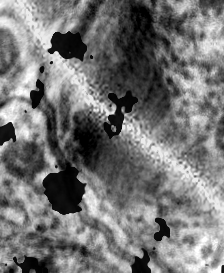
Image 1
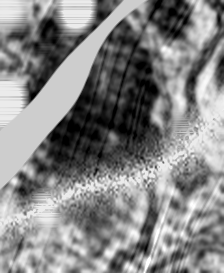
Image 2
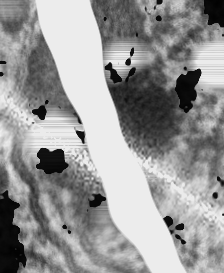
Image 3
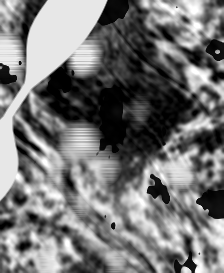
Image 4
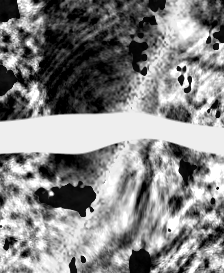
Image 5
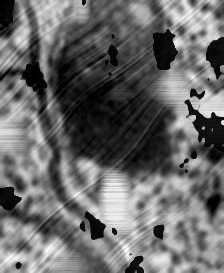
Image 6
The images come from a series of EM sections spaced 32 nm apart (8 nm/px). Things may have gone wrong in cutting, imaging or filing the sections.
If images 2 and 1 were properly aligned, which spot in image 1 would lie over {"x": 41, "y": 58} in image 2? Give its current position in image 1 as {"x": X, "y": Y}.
{"x": 151, "y": 48}

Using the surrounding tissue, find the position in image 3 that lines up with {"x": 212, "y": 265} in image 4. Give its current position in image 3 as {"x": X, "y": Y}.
{"x": 216, "y": 265}

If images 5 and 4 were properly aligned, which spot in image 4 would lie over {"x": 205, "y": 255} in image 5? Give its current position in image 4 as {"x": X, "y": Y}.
{"x": 4, "y": 238}

